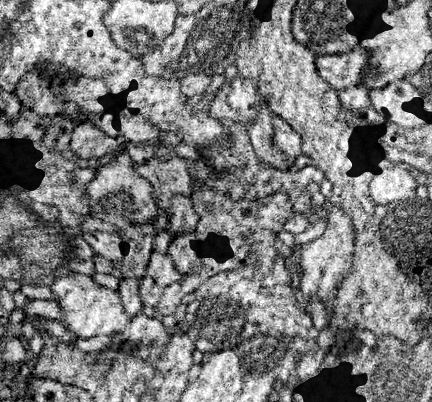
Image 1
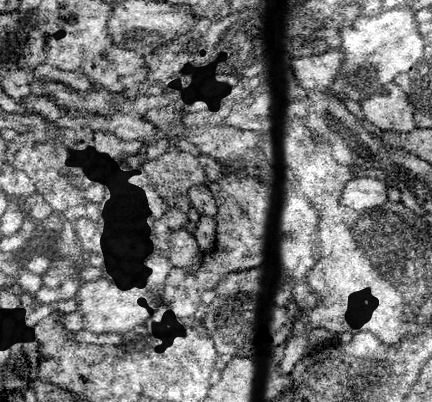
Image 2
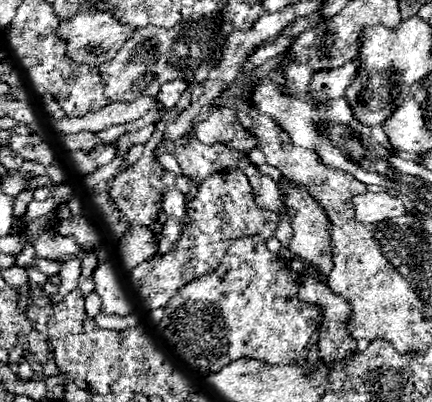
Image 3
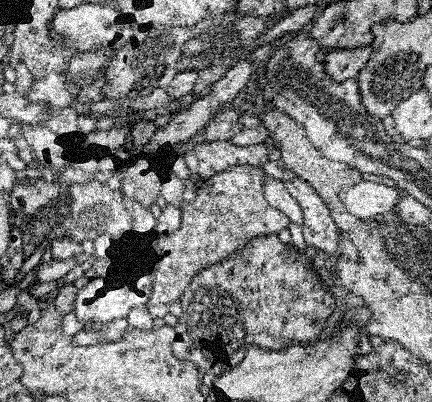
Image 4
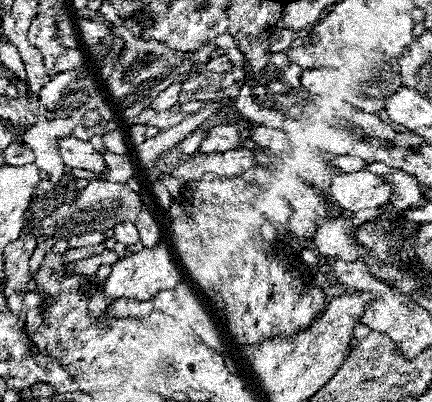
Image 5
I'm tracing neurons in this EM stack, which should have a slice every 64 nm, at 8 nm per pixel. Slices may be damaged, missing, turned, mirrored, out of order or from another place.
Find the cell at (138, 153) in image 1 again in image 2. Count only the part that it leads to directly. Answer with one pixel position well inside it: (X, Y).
(158, 147)

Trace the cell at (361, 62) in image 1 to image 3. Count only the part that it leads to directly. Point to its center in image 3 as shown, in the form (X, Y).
(327, 84)

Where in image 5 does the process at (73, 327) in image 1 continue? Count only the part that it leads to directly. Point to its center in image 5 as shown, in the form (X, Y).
(142, 276)

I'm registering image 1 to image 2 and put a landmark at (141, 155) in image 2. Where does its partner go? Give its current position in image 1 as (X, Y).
(125, 153)

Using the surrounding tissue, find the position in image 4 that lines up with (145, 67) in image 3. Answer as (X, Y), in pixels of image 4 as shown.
(156, 61)

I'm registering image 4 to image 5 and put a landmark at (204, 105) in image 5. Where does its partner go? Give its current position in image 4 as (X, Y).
(223, 90)

